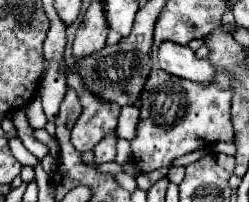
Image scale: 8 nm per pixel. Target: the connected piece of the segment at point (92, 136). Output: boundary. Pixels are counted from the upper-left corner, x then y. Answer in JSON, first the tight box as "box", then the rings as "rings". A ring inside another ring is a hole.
{"box":[66,74,120,152],"rings":[[[78,74],[66,76],[66,86],[78,94],[82,104],[82,114],[76,120],[70,136],[72,146],[78,152],[92,150],[100,140],[104,140],[104,136],[116,130],[120,106],[114,102],[106,102],[90,92]]]}

